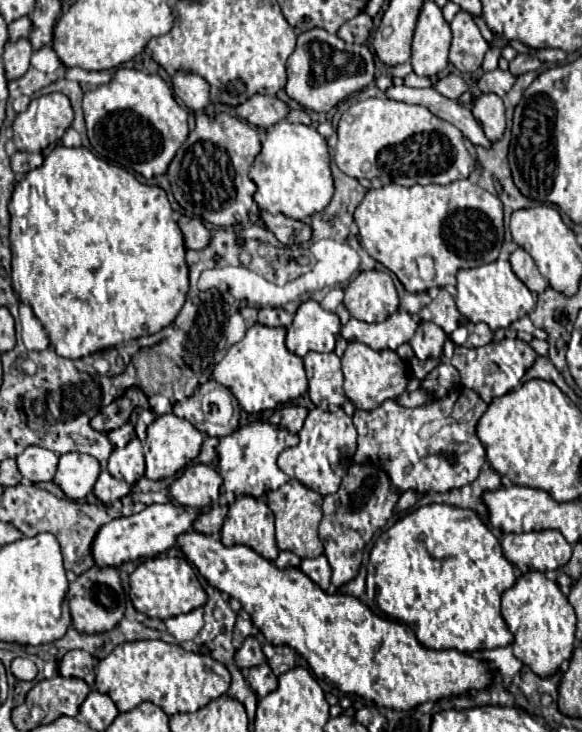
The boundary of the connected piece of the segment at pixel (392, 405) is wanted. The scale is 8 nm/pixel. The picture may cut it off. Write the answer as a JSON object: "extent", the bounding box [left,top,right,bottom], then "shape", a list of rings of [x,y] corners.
{"extent":[353,389,487,493],"shape":[[[459,389],[457,393],[449,393],[445,399],[433,401],[429,407],[419,407],[419,409],[407,409],[401,407],[399,403],[387,399],[381,407],[373,411],[361,411],[357,409],[353,413],[353,425],[357,429],[357,451],[353,455],[353,463],[373,463],[379,469],[383,469],[389,475],[391,489],[395,491],[409,491],[415,489],[417,493],[445,493],[451,489],[459,489],[467,483],[473,483],[481,471],[481,465],[485,463],[485,447],[477,439],[475,425],[477,419],[485,413],[487,403],[481,401],[481,397],[473,391]]]}

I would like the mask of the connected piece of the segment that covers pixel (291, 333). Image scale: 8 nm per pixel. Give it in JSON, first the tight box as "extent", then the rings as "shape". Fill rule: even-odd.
{"extent":[285,299,339,357],"shape":[[[307,299],[299,305],[293,325],[287,329],[285,345],[299,357],[305,357],[309,351],[331,353],[335,349],[339,331],[339,317],[331,311],[325,311],[317,301]]]}

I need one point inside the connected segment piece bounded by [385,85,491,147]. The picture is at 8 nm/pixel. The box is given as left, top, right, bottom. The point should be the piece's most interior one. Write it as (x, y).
(444, 108)

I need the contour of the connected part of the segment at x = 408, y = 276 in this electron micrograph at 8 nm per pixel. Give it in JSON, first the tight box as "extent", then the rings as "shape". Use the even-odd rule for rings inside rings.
{"extent":[355,179,503,293],"shape":[[[463,179],[463,181],[453,181],[445,187],[441,185],[413,185],[413,187],[403,187],[403,185],[397,185],[397,183],[389,183],[389,185],[383,185],[381,189],[371,189],[365,199],[361,201],[361,205],[357,207],[355,211],[355,223],[359,227],[359,239],[361,239],[361,245],[367,249],[367,253],[379,261],[381,265],[385,265],[389,271],[393,271],[397,275],[397,279],[403,283],[403,287],[411,293],[417,293],[417,291],[427,291],[430,287],[447,287],[447,285],[455,285],[455,275],[459,269],[473,269],[473,267],[479,267],[479,265],[485,265],[485,263],[491,263],[499,257],[499,251],[501,251],[501,245],[503,245],[503,207],[501,207],[501,201],[497,199],[497,195],[485,191],[483,187],[479,185],[473,185],[469,179]]]}

